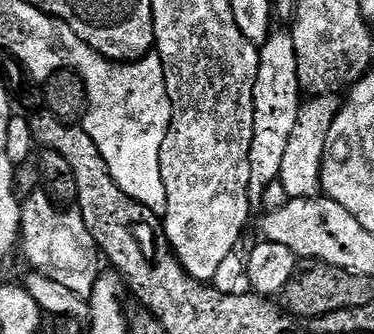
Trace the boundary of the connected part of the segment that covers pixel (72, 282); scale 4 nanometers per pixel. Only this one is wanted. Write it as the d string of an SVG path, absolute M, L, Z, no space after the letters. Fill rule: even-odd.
M40 190L26 197L21 204L21 252L40 276L53 278L75 296L87 298L97 282L101 253L85 226L85 218L77 210L64 210L46 192Z

